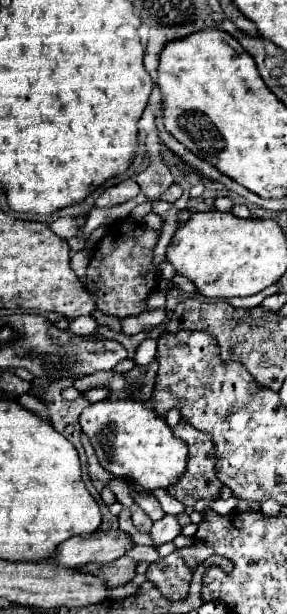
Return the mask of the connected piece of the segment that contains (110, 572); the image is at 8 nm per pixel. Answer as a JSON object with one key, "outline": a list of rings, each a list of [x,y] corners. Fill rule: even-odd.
{"outline":[[[121,557],[121,559],[117,559],[117,561],[111,561],[111,563],[103,565],[95,575],[97,575],[99,579],[103,579],[105,585],[117,587],[117,585],[125,585],[125,583],[127,583],[127,581],[125,581],[127,575],[129,575],[129,577],[135,575],[135,565],[137,565],[137,561],[133,561],[133,559],[129,559],[129,557]]]}

